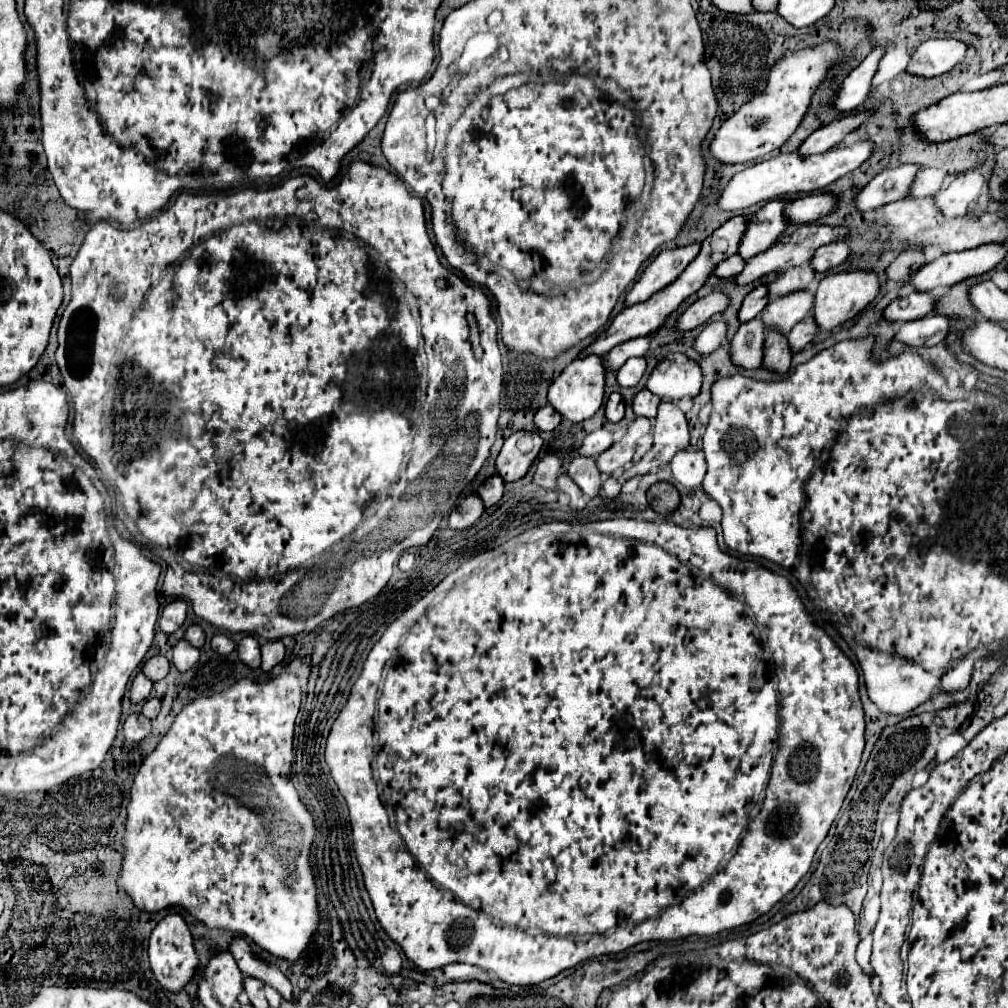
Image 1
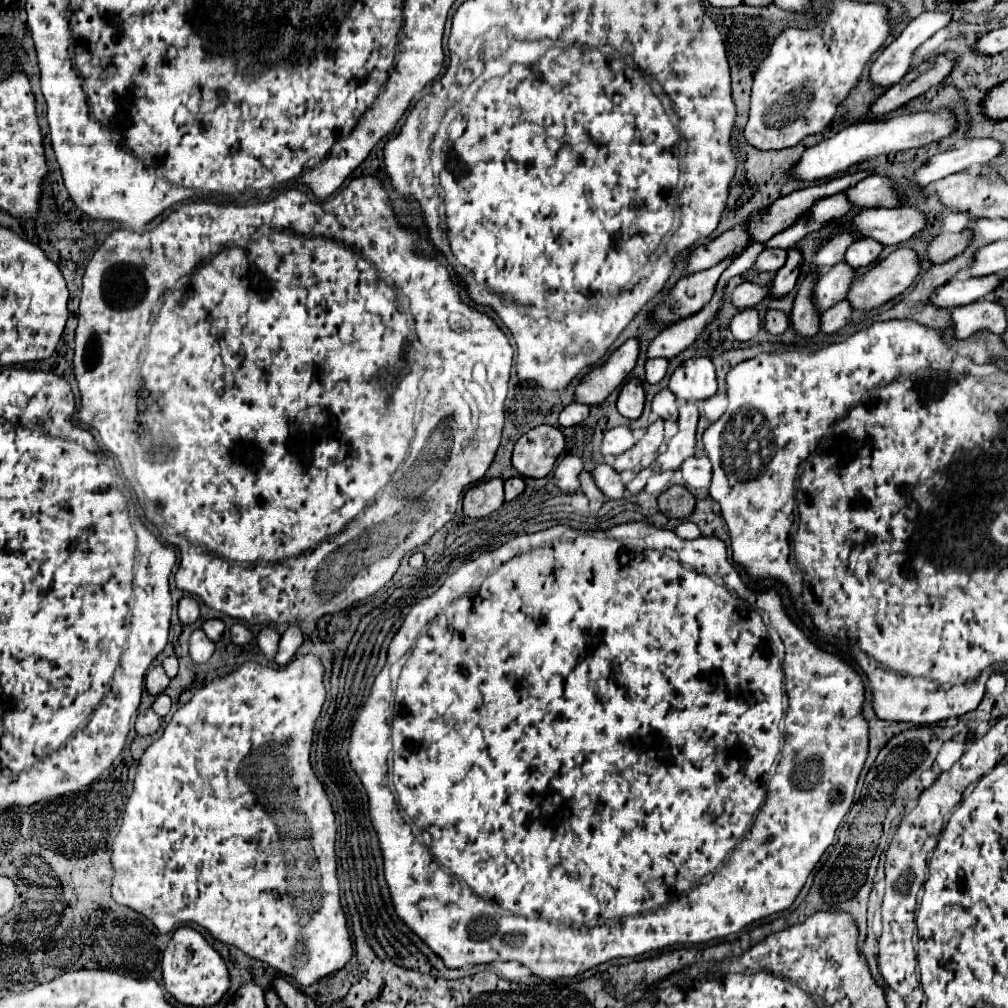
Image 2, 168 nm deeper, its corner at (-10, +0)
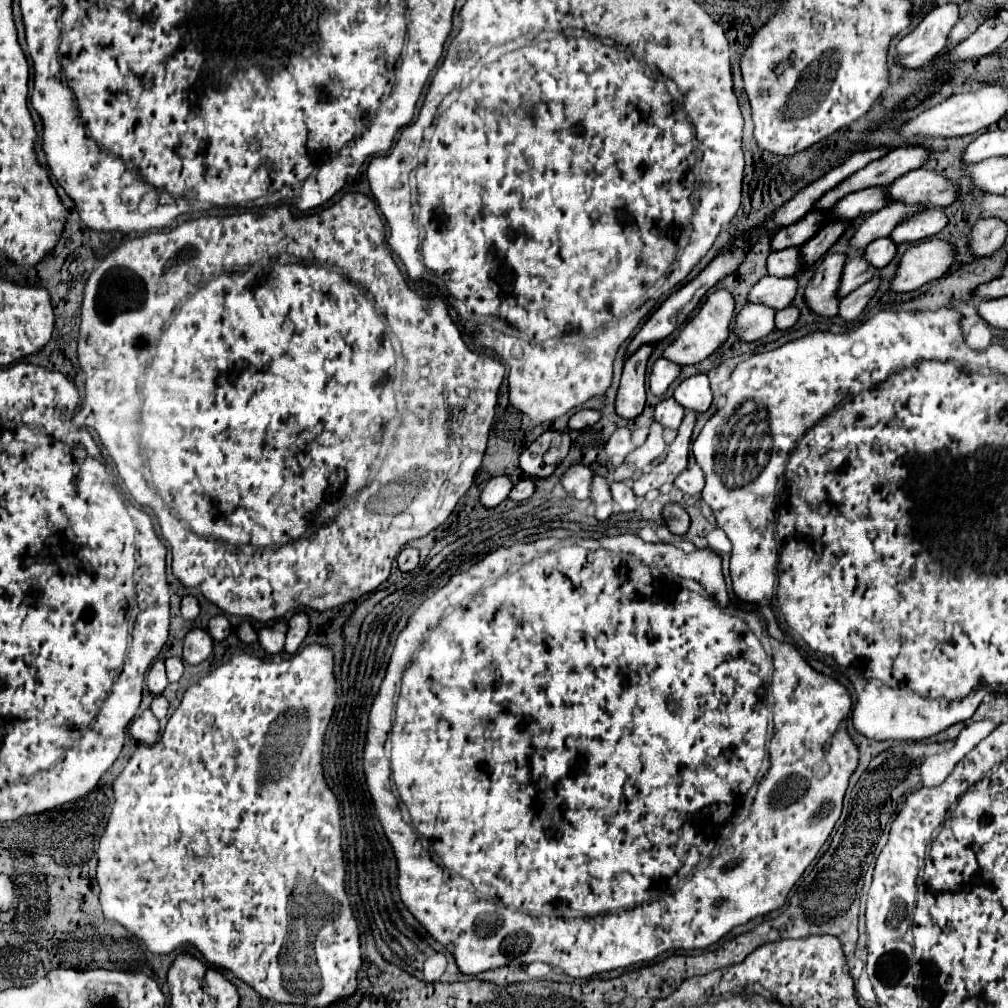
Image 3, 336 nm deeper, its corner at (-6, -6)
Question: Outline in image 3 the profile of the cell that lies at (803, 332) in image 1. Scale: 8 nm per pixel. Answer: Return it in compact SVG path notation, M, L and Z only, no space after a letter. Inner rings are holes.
M874 278L866 284L862 284L860 288L856 288L854 292L850 292L848 296L844 296L840 300L840 316L844 320L854 320L856 316L860 316L860 312L866 308L870 298L876 294L878 286L880 286L880 278Z

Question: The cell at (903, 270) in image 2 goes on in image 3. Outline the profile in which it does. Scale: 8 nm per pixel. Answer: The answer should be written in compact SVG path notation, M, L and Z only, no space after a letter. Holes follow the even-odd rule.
M932 238L906 250L900 268L892 282L892 290L910 292L918 290L930 280L944 276L956 260L956 250L948 240Z

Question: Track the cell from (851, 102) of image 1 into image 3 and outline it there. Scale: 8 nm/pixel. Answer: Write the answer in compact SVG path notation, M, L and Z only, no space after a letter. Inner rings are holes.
M948 2L936 6L932 12L924 16L924 20L908 32L896 46L900 54L896 62L906 68L920 68L928 60L932 60L938 52L944 50L948 42L948 34L958 20L958 6Z

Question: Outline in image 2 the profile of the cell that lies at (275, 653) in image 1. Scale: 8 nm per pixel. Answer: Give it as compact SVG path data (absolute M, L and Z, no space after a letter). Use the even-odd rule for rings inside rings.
M290 626L282 634L282 638L280 638L280 646L278 646L278 654L276 654L274 662L278 666L286 666L294 658L296 650L300 648L300 644L302 644L302 632L300 632L300 628L298 626Z

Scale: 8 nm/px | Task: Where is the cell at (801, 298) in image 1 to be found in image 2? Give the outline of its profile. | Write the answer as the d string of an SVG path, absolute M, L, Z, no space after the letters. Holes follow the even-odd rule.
M838 262L836 266L832 266L832 270L820 274L814 280L814 288L812 288L812 300L816 302L816 310L820 310L822 314L824 310L844 300L852 278L854 278L854 270L846 262Z

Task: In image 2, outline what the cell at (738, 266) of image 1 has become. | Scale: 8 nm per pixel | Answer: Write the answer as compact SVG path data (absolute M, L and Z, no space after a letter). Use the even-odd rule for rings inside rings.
M772 248L772 250L762 250L756 256L754 268L760 272L776 272L784 262L786 262L786 250Z

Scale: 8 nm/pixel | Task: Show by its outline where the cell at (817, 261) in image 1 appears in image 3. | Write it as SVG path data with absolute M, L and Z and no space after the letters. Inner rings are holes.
M880 238L880 240L874 240L872 244L866 246L864 258L876 268L884 268L886 264L890 264L894 260L896 252L898 252L898 246L896 246L894 240Z

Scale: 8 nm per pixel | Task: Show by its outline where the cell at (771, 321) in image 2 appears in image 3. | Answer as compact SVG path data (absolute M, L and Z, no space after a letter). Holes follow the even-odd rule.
M788 306L788 308L780 310L780 312L776 312L776 328L786 330L786 328L794 326L798 316L800 316L800 310L796 306Z

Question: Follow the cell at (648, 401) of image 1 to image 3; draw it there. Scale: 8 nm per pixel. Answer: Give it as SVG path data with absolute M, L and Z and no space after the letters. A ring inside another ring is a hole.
M666 398L656 406L656 414L654 414L656 422L660 422L666 428L678 430L682 418L684 418L684 408L674 400L674 398Z

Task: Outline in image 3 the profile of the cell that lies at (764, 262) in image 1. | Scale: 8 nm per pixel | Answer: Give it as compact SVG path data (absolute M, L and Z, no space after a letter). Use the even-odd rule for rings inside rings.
M932 208L932 210L924 210L918 212L916 216L912 216L910 220L898 224L894 228L894 232L890 234L890 238L896 244L902 242L916 242L916 240L924 240L924 238L932 238L938 232L942 232L948 224L948 216L944 214L944 210L940 208Z

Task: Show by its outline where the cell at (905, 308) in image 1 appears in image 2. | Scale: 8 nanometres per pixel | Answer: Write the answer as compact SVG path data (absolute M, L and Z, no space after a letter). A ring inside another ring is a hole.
M984 276L984 278L952 278L946 284L938 286L932 294L930 300L932 306L942 306L942 308L956 308L964 306L970 302L976 302L984 296L990 296L994 288L1002 282L1000 276Z

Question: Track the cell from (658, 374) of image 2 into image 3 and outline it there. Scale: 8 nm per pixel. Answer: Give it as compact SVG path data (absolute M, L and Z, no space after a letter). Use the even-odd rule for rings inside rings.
M666 358L656 360L650 376L650 390L656 396L662 396L670 388L670 384L680 376L680 372L682 372L682 366L676 362L670 362Z

